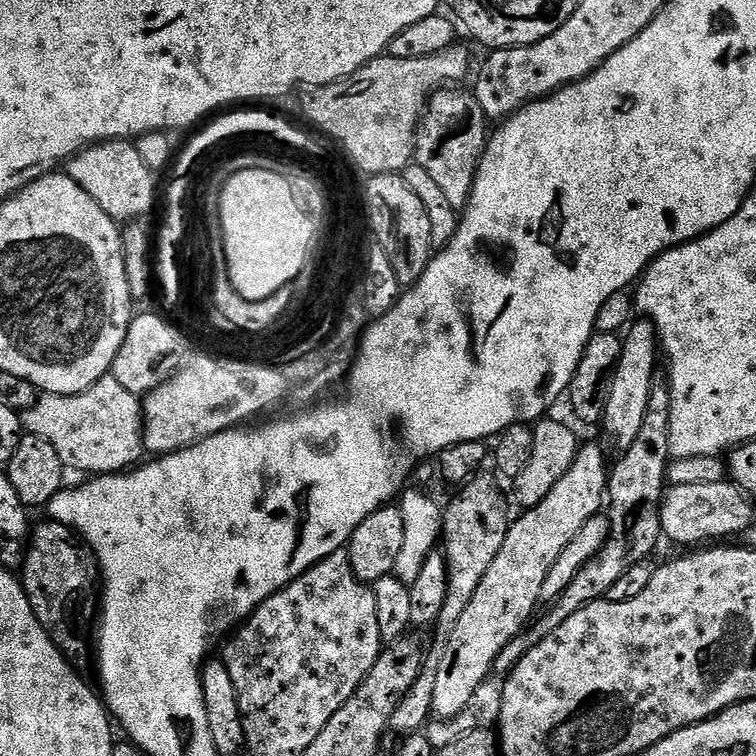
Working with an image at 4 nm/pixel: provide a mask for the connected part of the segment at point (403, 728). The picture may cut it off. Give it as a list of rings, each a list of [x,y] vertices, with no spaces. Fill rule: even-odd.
[[[484,475],[473,476],[467,484],[457,491],[460,493],[457,494],[456,500],[450,501],[443,509],[442,551],[448,568],[446,599],[444,599],[439,618],[434,625],[433,634],[435,634],[432,644],[429,643],[428,649],[425,651],[422,670],[418,674],[418,678],[414,678],[414,686],[410,686],[410,690],[406,690],[402,702],[398,702],[398,706],[392,715],[391,731],[393,733],[396,731],[397,737],[400,738],[413,736],[414,733],[421,731],[429,723],[435,678],[450,634],[454,632],[454,627],[458,626],[463,611],[470,604],[471,598],[478,590],[479,583],[482,582],[486,570],[494,562],[495,555],[502,548],[508,533],[510,520],[509,517],[504,517],[504,500],[500,497],[500,488],[490,477]]]

